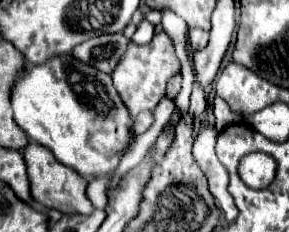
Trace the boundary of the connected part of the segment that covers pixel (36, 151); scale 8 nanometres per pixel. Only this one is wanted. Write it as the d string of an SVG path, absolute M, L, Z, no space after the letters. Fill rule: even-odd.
M28 142L28 146L24 148L24 160L26 160L26 168L28 168L28 180L30 180L30 194L32 198L42 204L44 208L56 208L62 214L90 214L94 210L92 202L86 198L86 178L80 176L76 170L60 164L54 154L44 148L42 144L36 142Z

